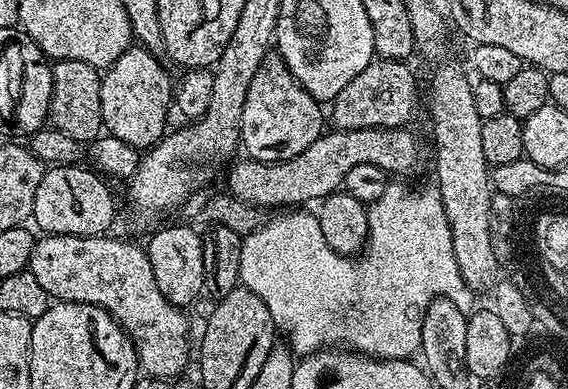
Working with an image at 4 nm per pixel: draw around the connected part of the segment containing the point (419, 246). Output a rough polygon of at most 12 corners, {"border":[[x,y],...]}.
{"border":[[387,184],[364,255],[282,211],[243,236],[241,288],[295,354],[384,361],[464,283],[436,187]]}

